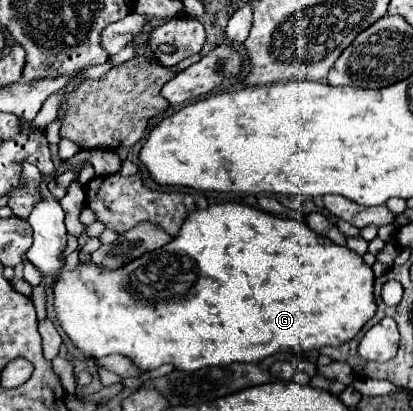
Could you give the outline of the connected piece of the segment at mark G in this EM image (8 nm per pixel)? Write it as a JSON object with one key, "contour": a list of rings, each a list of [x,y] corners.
{"contour":[[[219,203],[212,204],[205,211],[197,211],[191,213],[181,229],[179,235],[167,243],[165,247],[145,253],[143,257],[139,257],[137,261],[131,261],[129,265],[121,267],[119,271],[103,271],[93,267],[91,263],[79,265],[75,271],[69,273],[61,273],[57,277],[55,283],[55,309],[57,309],[57,317],[61,327],[65,329],[65,333],[71,337],[71,341],[89,357],[93,359],[101,359],[107,357],[111,353],[119,353],[125,357],[131,357],[135,361],[137,367],[151,371],[157,369],[165,363],[173,363],[177,369],[183,371],[195,371],[201,367],[213,367],[213,365],[231,365],[235,361],[241,363],[257,363],[269,355],[275,353],[307,353],[313,349],[321,349],[321,347],[339,347],[347,341],[351,341],[361,327],[375,315],[377,311],[377,303],[375,303],[375,295],[373,295],[373,269],[369,265],[365,265],[365,261],[349,251],[347,247],[335,245],[333,241],[329,241],[323,235],[317,235],[313,229],[307,227],[307,223],[301,221],[293,221],[293,219],[283,219],[283,217],[275,217],[271,213],[265,213],[261,209],[253,209],[253,207],[241,203]]]}

